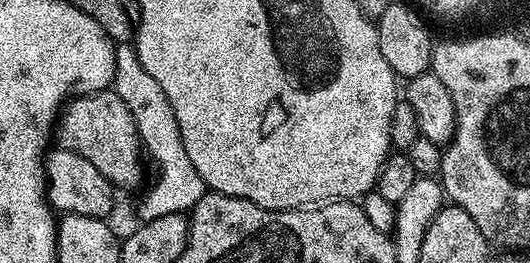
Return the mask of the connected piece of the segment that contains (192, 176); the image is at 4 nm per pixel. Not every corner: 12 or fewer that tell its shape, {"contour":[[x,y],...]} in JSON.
{"contour":[[130,43],[114,49],[112,89],[138,121],[158,176],[143,220],[194,210],[205,181],[160,84]]}

